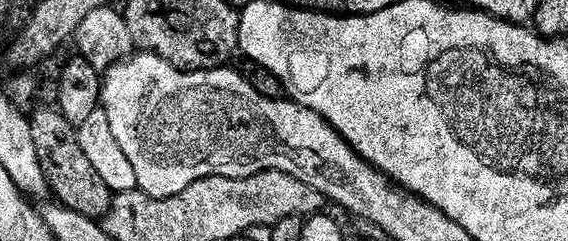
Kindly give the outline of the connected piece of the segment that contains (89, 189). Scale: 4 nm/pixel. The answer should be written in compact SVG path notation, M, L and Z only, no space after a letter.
M54 106L41 107L34 112L36 115L30 116L30 121L33 145L37 145L37 161L41 161L50 194L55 194L59 198L56 200L71 211L92 217L106 215L111 207L113 193L105 185L105 181L97 177L97 169L93 169L89 157L85 157L85 152L81 150L76 124L70 123Z

